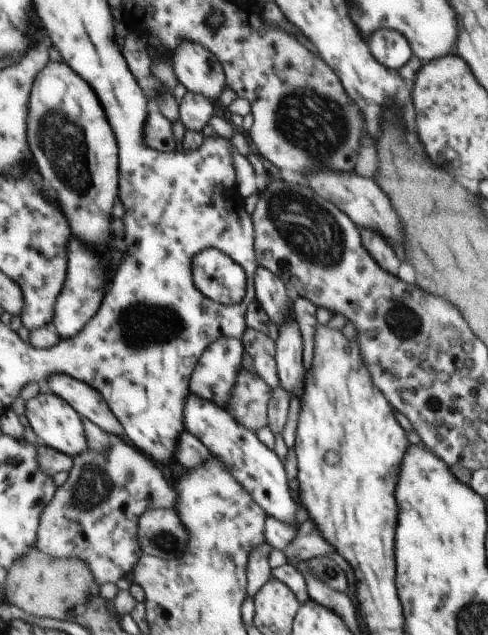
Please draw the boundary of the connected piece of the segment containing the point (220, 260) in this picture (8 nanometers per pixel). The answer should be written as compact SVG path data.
M207 248L197 253L192 263L196 286L214 302L240 304L246 294L248 275L228 253Z

